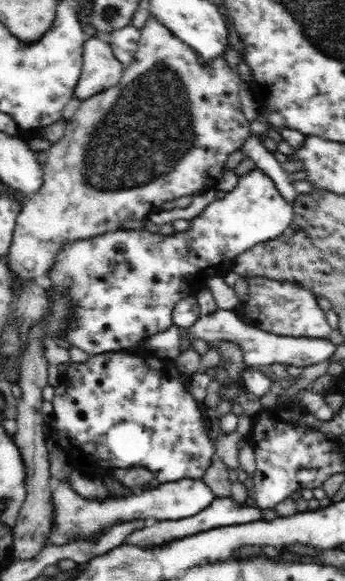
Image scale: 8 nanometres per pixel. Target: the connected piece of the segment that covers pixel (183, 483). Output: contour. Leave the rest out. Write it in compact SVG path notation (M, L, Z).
M50 476L49 483L52 486L54 515L51 533L47 537L47 545L55 544L55 546L75 541L75 536L77 539L89 539L89 537L97 539L99 534L103 533L105 529L111 528L113 524L132 519L177 520L191 517L197 512L203 511L205 507L209 507L211 501L216 498L211 487L203 483L202 479L194 480L187 477L174 482L157 484L149 490L141 491L141 493L117 499L107 499L107 501L87 499L79 495L71 488L69 478L58 481Z

